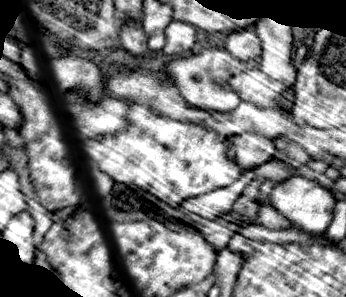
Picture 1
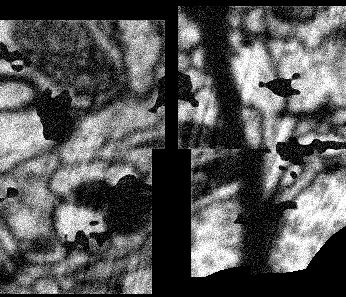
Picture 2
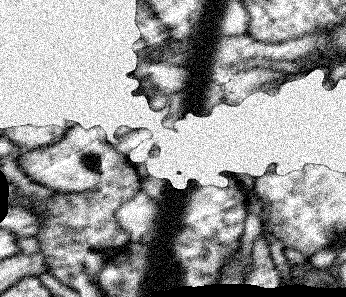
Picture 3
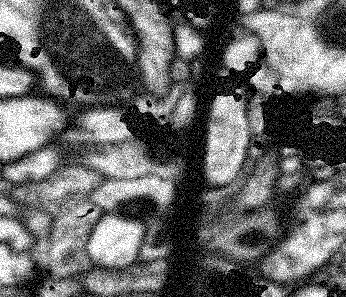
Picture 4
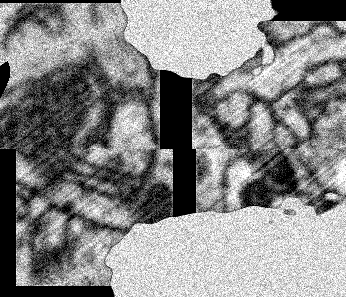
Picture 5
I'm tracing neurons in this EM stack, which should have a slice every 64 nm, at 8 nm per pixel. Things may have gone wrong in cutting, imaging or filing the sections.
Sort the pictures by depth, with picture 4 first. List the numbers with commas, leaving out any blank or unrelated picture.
4, 2, 5, 1, 3

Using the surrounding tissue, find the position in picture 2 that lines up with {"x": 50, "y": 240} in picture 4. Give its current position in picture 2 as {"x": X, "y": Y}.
{"x": 16, "y": 229}

